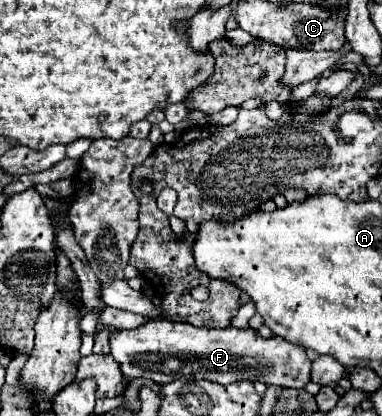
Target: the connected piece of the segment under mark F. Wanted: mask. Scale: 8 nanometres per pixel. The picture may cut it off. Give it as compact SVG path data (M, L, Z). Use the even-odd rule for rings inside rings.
M157 318L147 320L133 330L115 330L109 334L109 344L111 356L121 366L125 378L149 378L157 384L173 382L175 378L211 380L219 384L231 384L237 380L261 380L265 384L303 390L311 372L311 360L307 358L305 348L285 342L277 336L261 338L251 328L193 328L187 322Z

